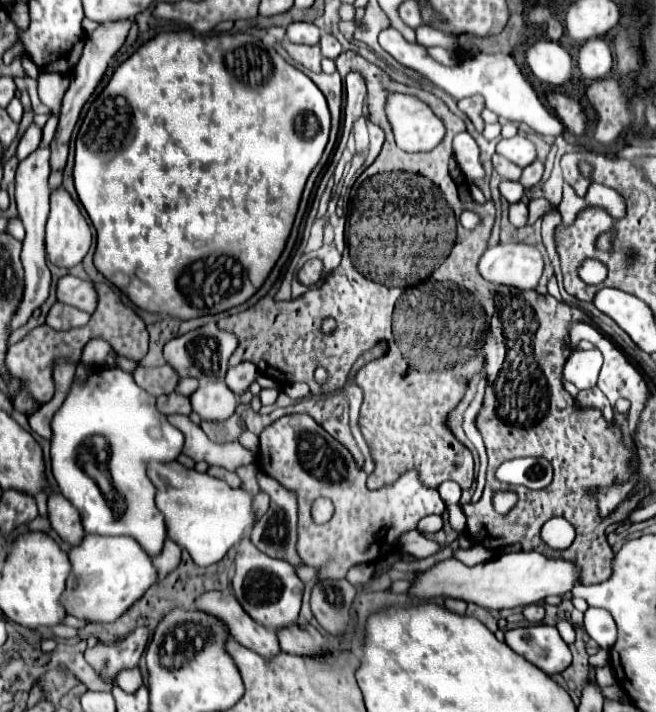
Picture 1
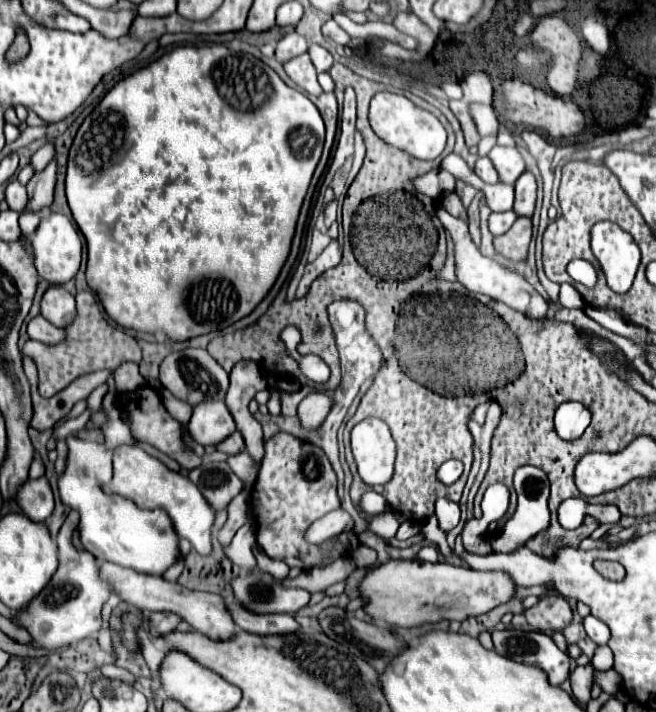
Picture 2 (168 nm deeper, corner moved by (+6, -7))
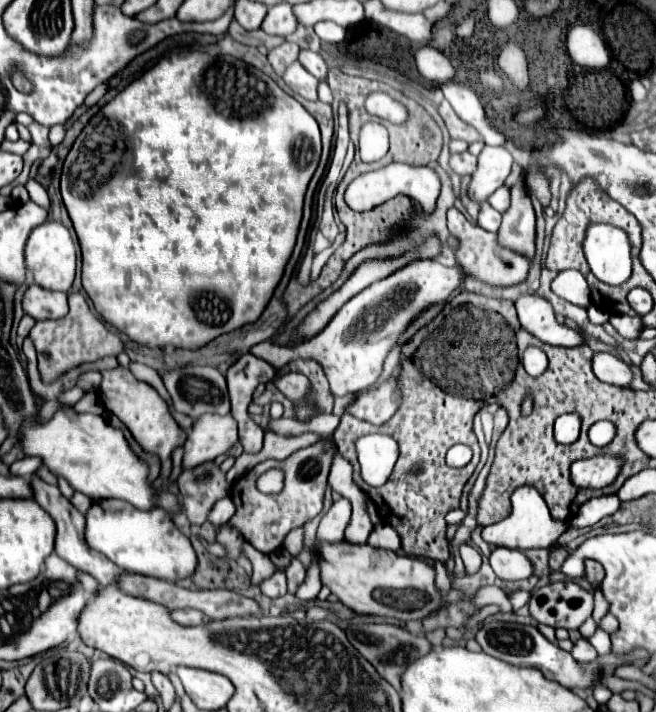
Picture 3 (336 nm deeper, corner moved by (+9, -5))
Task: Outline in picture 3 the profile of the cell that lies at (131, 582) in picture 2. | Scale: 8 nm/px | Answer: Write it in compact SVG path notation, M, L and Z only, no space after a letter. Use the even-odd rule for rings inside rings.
M32 474L30 482L34 482L34 500L36 500L36 502L52 516L52 520L56 522L56 550L54 550L54 552L56 552L62 560L70 562L76 570L82 570L82 572L92 574L98 584L102 584L102 586L106 586L106 584L116 584L118 576L120 576L124 570L118 568L114 562L110 562L104 554L92 550L92 548L86 544L86 538L84 538L84 528L86 528L86 522L84 522L84 520L86 520L86 518L84 518L84 514L80 514L80 512L72 506L72 502L66 500L66 498L60 494L58 486L46 484L46 482L40 480L36 474Z

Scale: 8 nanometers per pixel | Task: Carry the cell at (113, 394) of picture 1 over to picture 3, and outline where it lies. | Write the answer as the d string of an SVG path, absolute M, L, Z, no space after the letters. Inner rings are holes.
M94 500L94 506L86 514L86 542L94 550L106 554L116 566L122 566L122 570L130 570L134 574L152 576L152 578L160 578L160 580L170 580L170 582L186 580L194 574L194 570L198 566L196 552L192 548L190 538L186 538L174 526L170 514L162 508L152 508L152 510L142 512L122 500Z

